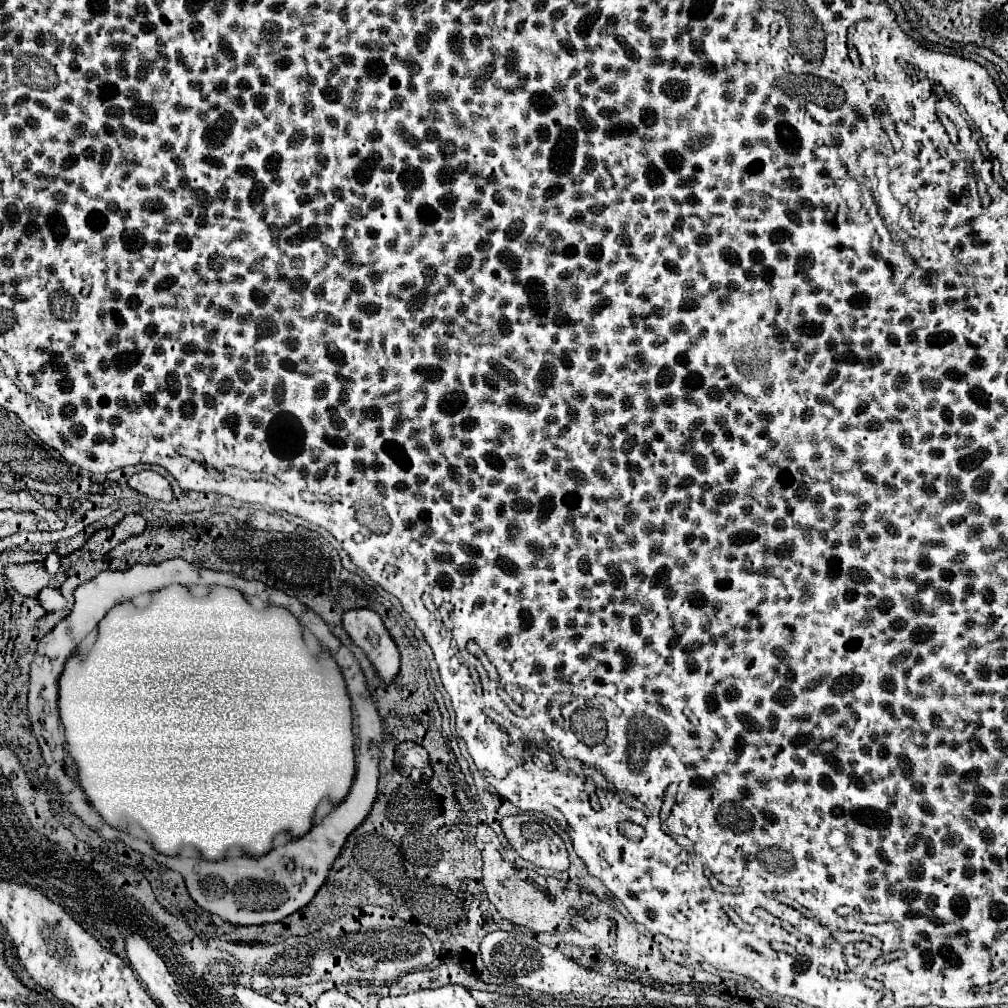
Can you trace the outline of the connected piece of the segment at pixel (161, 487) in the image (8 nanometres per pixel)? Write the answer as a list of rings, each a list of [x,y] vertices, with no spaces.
[[[140,471],[140,473],[132,475],[128,479],[128,485],[134,491],[138,491],[138,493],[142,493],[146,497],[152,497],[152,499],[158,499],[158,501],[164,501],[164,503],[172,501],[170,483],[162,475],[154,473],[154,471]]]

